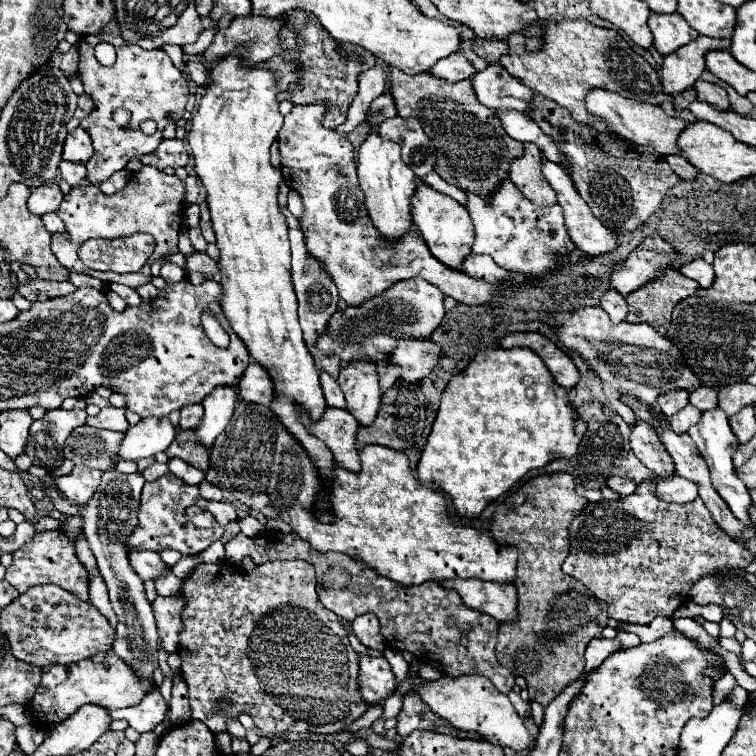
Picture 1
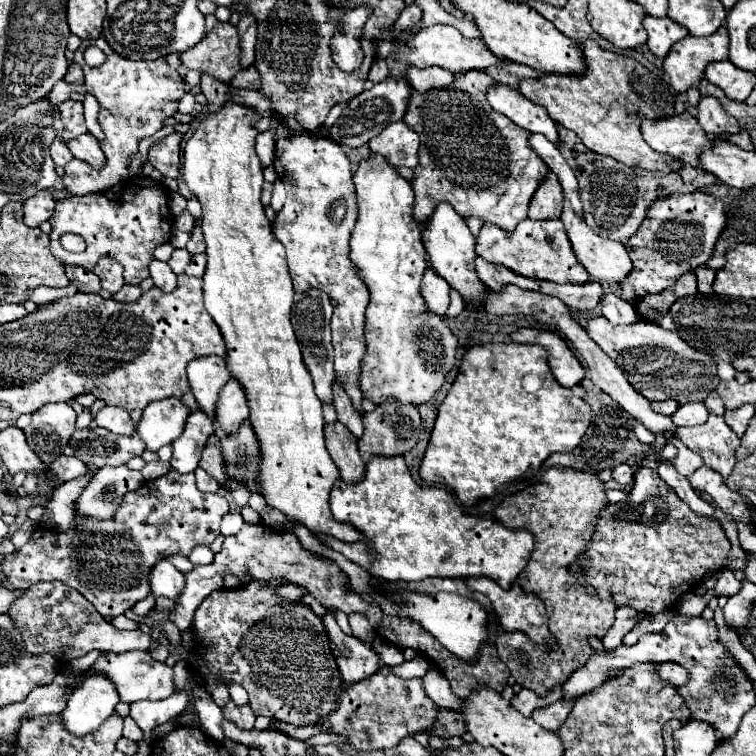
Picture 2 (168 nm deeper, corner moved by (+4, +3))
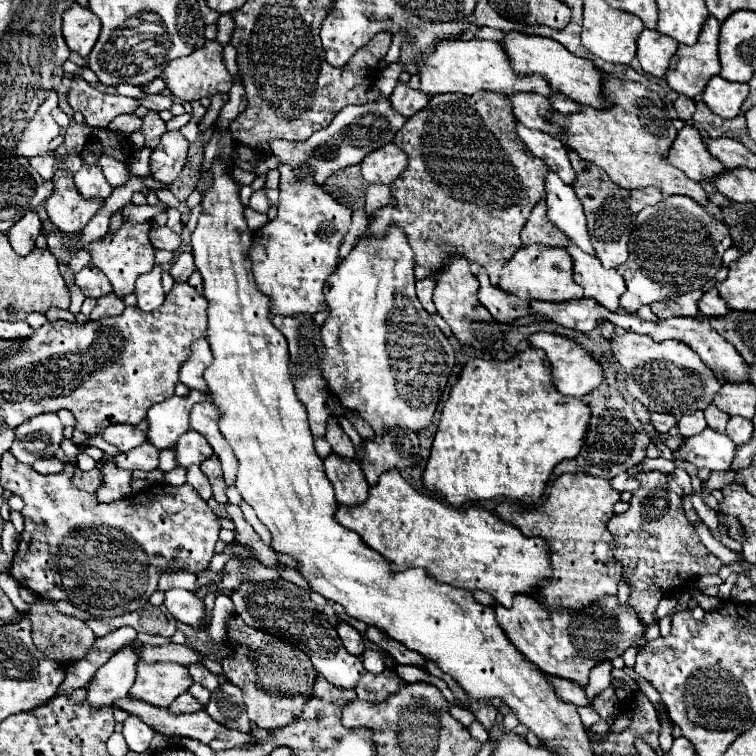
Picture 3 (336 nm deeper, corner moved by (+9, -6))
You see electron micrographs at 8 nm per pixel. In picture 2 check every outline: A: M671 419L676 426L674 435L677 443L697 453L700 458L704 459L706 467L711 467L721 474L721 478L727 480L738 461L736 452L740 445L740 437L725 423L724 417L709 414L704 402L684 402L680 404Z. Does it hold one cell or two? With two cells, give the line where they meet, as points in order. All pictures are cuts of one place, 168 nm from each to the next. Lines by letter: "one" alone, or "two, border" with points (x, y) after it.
A: two, border (710, 414), (700, 424), (676, 427)

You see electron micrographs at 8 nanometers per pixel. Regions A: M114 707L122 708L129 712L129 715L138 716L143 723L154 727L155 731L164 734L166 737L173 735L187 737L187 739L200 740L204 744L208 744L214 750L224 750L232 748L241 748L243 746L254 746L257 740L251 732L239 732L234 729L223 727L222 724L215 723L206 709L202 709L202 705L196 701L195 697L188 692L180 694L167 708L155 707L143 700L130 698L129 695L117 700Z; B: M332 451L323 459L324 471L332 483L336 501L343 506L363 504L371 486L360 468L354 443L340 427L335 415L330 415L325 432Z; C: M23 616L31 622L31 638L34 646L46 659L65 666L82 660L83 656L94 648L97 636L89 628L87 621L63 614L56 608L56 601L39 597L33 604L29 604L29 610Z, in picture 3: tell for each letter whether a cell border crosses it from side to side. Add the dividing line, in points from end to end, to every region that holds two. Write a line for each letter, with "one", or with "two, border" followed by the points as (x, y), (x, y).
A: two, border (166, 708), (172, 712), (186, 713), (201, 709)
B: two, border (332, 451), (347, 458), (353, 457), (356, 459)
C: one

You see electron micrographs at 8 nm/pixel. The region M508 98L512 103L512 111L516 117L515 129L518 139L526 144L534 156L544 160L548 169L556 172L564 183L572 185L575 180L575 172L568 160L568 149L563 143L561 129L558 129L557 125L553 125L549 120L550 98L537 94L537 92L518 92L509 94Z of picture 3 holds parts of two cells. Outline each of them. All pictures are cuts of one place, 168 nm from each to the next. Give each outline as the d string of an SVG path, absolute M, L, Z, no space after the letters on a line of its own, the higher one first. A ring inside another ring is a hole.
M518 92L509 94L512 111L516 121L521 122L527 128L546 132L555 139L562 139L561 129L553 125L549 120L551 109L550 98L537 94L537 92Z
M516 121L516 134L522 140L530 152L538 158L544 160L549 170L553 170L568 185L572 185L575 180L575 172L569 162L567 146L562 139L555 139L546 132L533 130Z

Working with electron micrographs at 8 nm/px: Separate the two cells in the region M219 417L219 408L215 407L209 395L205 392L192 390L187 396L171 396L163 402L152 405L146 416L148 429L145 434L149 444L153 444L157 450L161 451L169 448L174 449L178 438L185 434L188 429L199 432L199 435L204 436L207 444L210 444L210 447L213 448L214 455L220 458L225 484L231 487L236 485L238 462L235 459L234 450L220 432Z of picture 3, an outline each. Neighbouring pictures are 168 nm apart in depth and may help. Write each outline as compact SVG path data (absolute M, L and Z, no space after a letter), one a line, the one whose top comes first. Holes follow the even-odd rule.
M192 390L187 396L171 396L163 402L154 404L148 410L146 420L148 420L148 429L145 432L149 444L153 444L159 451L175 448L178 438L190 429L190 413L194 405L207 400L209 395L205 392Z
M208 397L204 402L196 403L191 409L190 429L204 436L207 444L213 448L214 455L220 458L225 484L231 487L236 485L238 462L234 450L220 432L219 417L219 408L215 407L212 399Z

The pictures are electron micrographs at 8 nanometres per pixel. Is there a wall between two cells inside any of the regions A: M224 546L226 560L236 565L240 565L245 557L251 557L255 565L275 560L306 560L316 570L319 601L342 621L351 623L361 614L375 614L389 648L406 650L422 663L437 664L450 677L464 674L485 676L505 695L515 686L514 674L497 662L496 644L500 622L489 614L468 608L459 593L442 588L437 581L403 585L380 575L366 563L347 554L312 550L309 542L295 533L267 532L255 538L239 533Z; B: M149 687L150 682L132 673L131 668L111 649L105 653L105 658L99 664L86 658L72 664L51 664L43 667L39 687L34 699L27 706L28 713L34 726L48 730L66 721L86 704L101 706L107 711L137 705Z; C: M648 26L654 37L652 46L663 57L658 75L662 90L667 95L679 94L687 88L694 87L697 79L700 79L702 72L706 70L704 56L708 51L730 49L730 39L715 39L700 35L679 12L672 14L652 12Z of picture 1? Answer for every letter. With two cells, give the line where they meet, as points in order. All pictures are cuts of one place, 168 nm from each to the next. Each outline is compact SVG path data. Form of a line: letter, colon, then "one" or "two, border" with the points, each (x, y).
A: one
B: one
C: two, border (700, 35), (681, 45), (663, 57)

